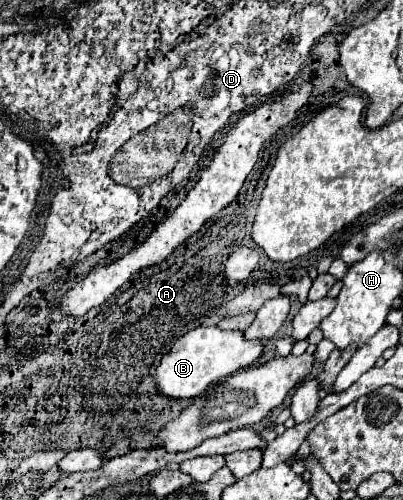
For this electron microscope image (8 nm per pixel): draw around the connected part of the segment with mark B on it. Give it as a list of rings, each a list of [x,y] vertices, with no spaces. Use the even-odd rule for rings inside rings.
[[[198,326],[174,342],[168,354],[156,368],[154,382],[160,396],[166,398],[194,398],[210,386],[228,378],[232,372],[248,368],[258,362],[262,354],[260,340],[244,340],[242,332],[224,332],[218,326]]]

